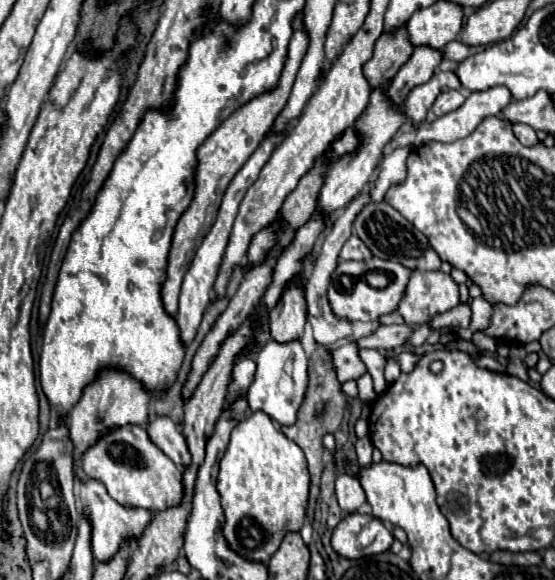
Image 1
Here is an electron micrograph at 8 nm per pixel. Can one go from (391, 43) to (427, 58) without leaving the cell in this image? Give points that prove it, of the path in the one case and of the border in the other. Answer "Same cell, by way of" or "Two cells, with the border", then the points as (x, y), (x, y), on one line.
Two cells, with the border (385, 86), (386, 82), (391, 82), (392, 78), (398, 73), (398, 70), (410, 59), (415, 47)

